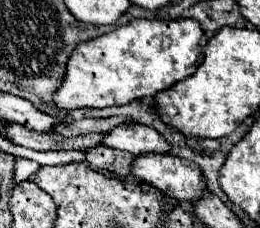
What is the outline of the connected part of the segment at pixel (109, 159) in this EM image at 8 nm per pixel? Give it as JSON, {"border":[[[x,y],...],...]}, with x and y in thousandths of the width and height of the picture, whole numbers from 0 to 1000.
{"border":[[[369,636],[354,654],[323,662],[331,715],[369,741],[369,750],[415,750],[454,776],[492,776],[500,768],[500,715],[508,715],[508,671],[423,654],[400,636]]]}

